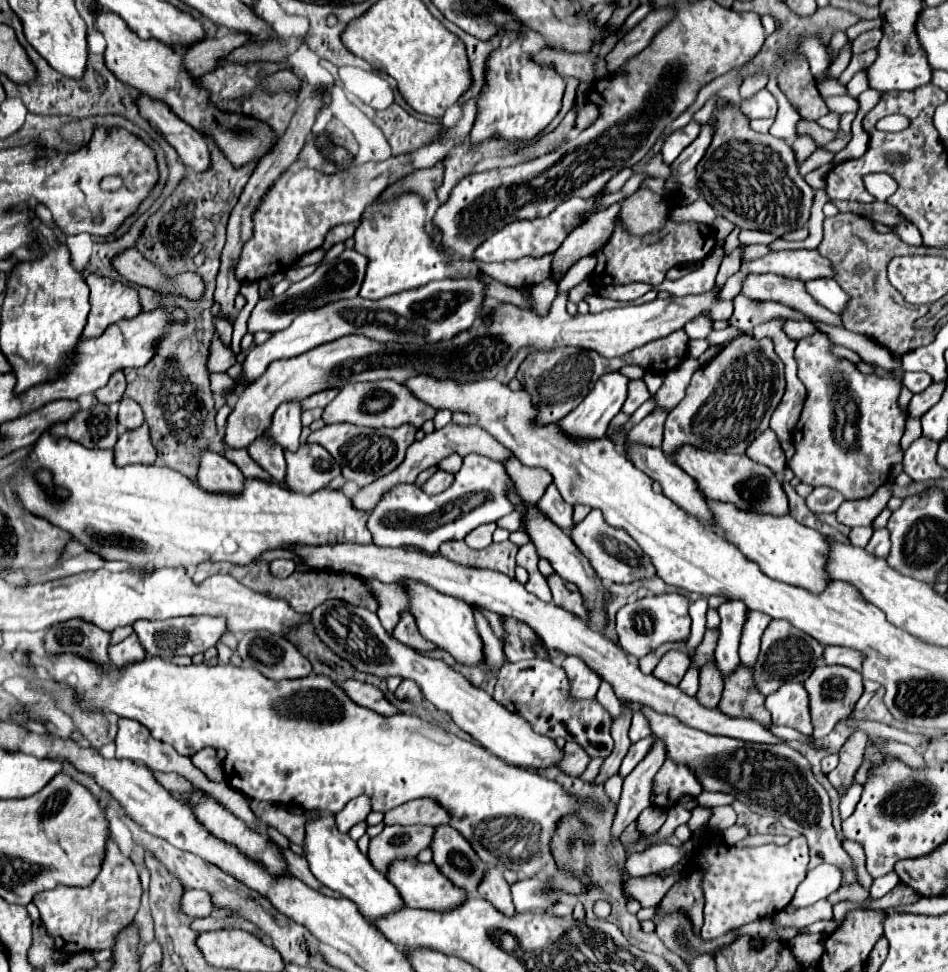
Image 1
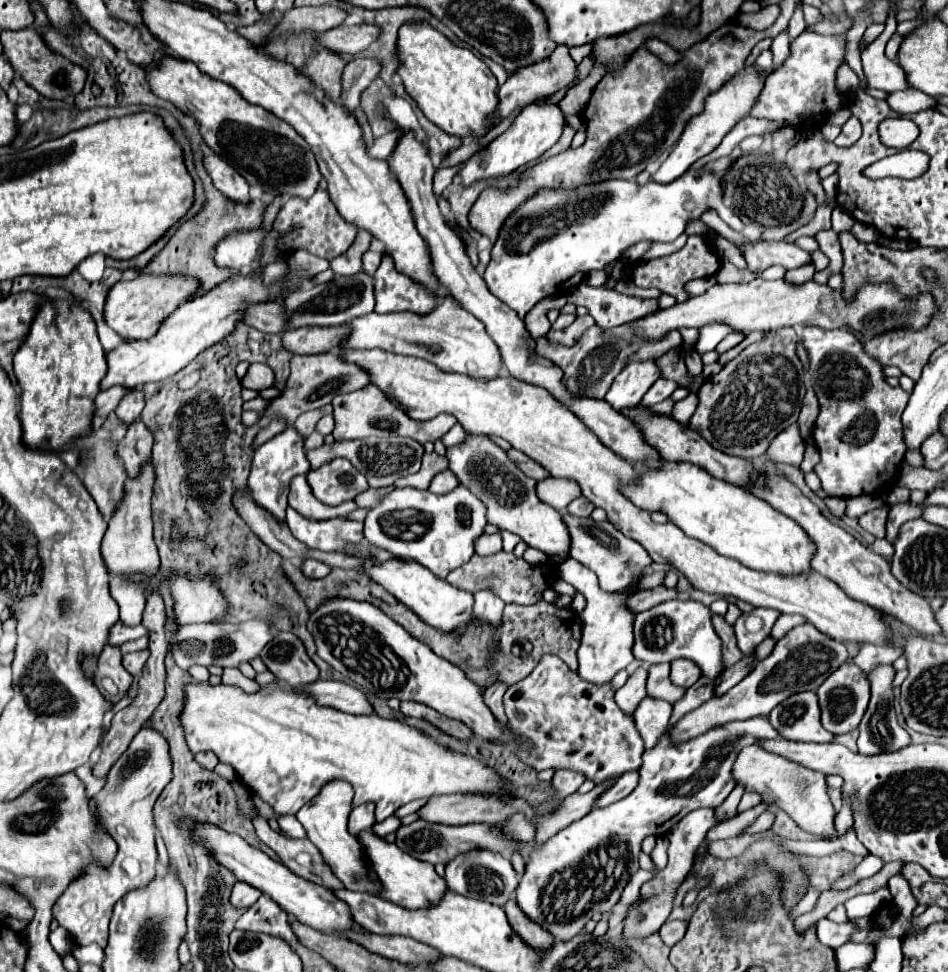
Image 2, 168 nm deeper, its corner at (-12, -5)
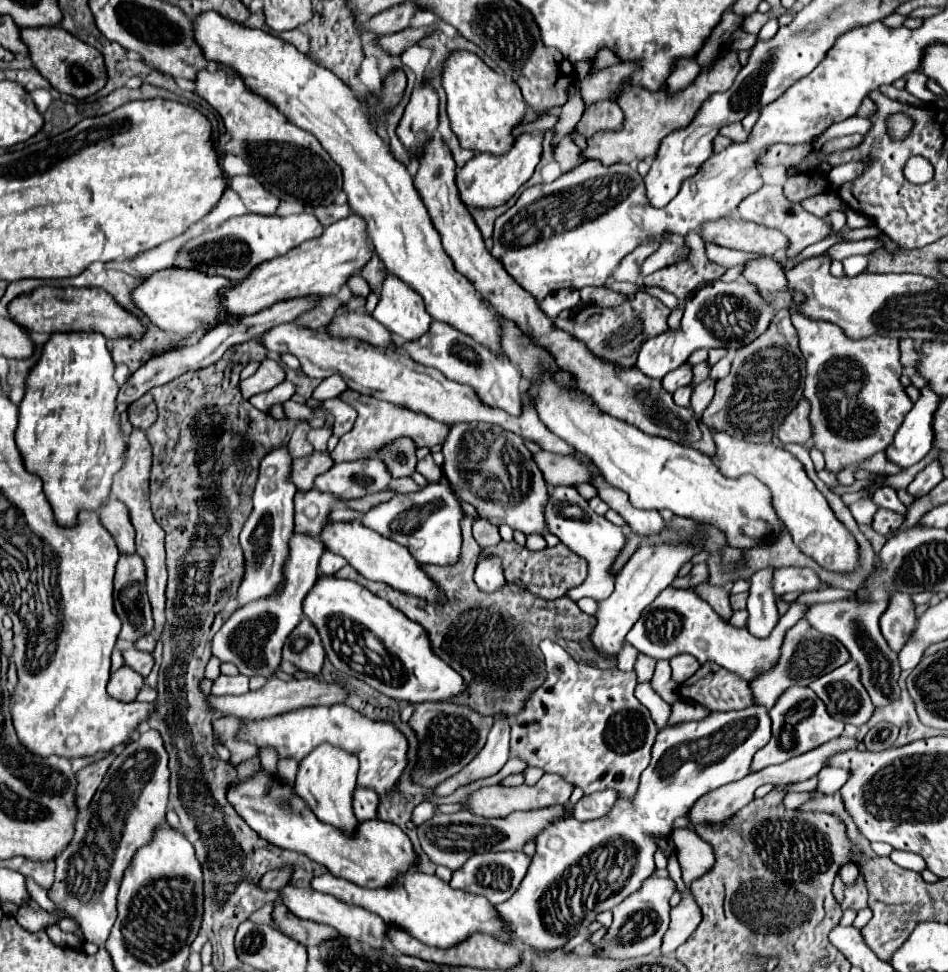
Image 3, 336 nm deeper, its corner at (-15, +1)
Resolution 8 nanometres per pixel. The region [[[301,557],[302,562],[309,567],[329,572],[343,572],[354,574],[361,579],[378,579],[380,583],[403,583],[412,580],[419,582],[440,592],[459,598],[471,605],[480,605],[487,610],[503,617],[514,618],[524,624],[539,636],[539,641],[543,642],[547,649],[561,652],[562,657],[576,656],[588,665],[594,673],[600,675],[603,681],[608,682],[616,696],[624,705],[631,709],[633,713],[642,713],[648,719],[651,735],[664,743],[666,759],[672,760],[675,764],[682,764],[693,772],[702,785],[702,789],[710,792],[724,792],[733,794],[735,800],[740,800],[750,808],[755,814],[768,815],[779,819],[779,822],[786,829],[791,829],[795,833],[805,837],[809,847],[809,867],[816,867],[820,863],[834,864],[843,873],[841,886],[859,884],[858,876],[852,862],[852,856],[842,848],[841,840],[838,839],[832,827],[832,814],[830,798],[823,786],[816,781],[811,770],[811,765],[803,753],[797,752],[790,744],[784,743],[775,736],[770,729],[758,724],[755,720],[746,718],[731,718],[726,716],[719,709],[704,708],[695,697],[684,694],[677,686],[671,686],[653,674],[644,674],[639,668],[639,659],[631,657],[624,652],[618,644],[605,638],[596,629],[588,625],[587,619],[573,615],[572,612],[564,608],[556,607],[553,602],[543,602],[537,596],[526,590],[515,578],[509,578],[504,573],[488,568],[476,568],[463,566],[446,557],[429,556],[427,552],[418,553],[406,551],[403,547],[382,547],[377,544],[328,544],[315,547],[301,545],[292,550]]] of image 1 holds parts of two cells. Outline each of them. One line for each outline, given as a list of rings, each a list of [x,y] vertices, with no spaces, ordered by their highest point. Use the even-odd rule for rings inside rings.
[[[328,544],[315,547],[309,547],[307,545],[301,545],[295,547],[292,550],[296,555],[301,557],[302,562],[309,567],[313,567],[319,570],[328,570],[329,572],[343,572],[354,574],[361,579],[378,579],[380,583],[403,583],[403,581],[412,580],[419,582],[428,587],[440,592],[440,594],[446,594],[448,596],[453,596],[454,598],[459,598],[471,605],[480,605],[487,610],[497,614],[501,614],[503,617],[514,618],[524,624],[528,624],[529,628],[539,636],[539,641],[543,642],[547,649],[556,650],[561,652],[562,657],[576,656],[579,657],[586,665],[588,665],[594,673],[600,675],[603,681],[608,682],[616,696],[620,701],[623,701],[624,705],[631,702],[637,702],[644,707],[652,708],[660,714],[669,714],[669,716],[674,716],[681,723],[686,724],[690,728],[695,728],[695,730],[703,730],[708,734],[713,734],[714,736],[726,736],[730,738],[736,738],[742,740],[743,742],[756,742],[756,743],[768,743],[776,744],[781,743],[781,739],[775,736],[770,729],[766,729],[763,725],[758,724],[755,720],[746,718],[731,718],[726,716],[719,709],[709,709],[704,708],[700,705],[700,702],[695,697],[684,694],[680,688],[677,686],[671,686],[658,678],[655,678],[653,674],[644,674],[639,668],[639,659],[631,657],[631,655],[624,652],[618,644],[612,642],[612,640],[605,638],[596,629],[588,625],[587,619],[583,619],[580,616],[573,615],[572,612],[564,610],[564,608],[556,607],[553,602],[543,602],[537,596],[533,596],[532,593],[526,590],[525,586],[520,584],[515,578],[509,578],[505,576],[504,573],[498,572],[496,570],[490,570],[488,568],[476,568],[472,566],[463,566],[462,564],[457,564],[452,560],[447,560],[446,557],[429,556],[427,552],[418,553],[414,551],[406,551],[403,547],[382,547],[377,544]]]
[[[629,701],[625,705],[631,712],[640,712],[648,719],[651,735],[664,743],[666,759],[688,767],[703,790],[733,794],[735,800],[746,804],[755,814],[779,819],[786,829],[805,837],[810,868],[820,863],[834,864],[843,873],[841,886],[859,884],[852,856],[842,848],[842,841],[832,827],[829,795],[814,778],[811,765],[803,753],[784,742],[743,742],[736,738],[714,736],[690,728],[674,716],[660,714],[640,703]]]

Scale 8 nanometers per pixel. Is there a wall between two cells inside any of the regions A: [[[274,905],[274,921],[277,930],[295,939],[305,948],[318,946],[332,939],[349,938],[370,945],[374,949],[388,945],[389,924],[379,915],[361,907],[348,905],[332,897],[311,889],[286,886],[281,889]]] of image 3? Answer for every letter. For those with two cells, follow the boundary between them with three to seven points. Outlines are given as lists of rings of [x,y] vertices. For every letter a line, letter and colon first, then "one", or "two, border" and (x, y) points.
A: two, border (278, 900), (301, 918), (327, 924), (342, 937)

